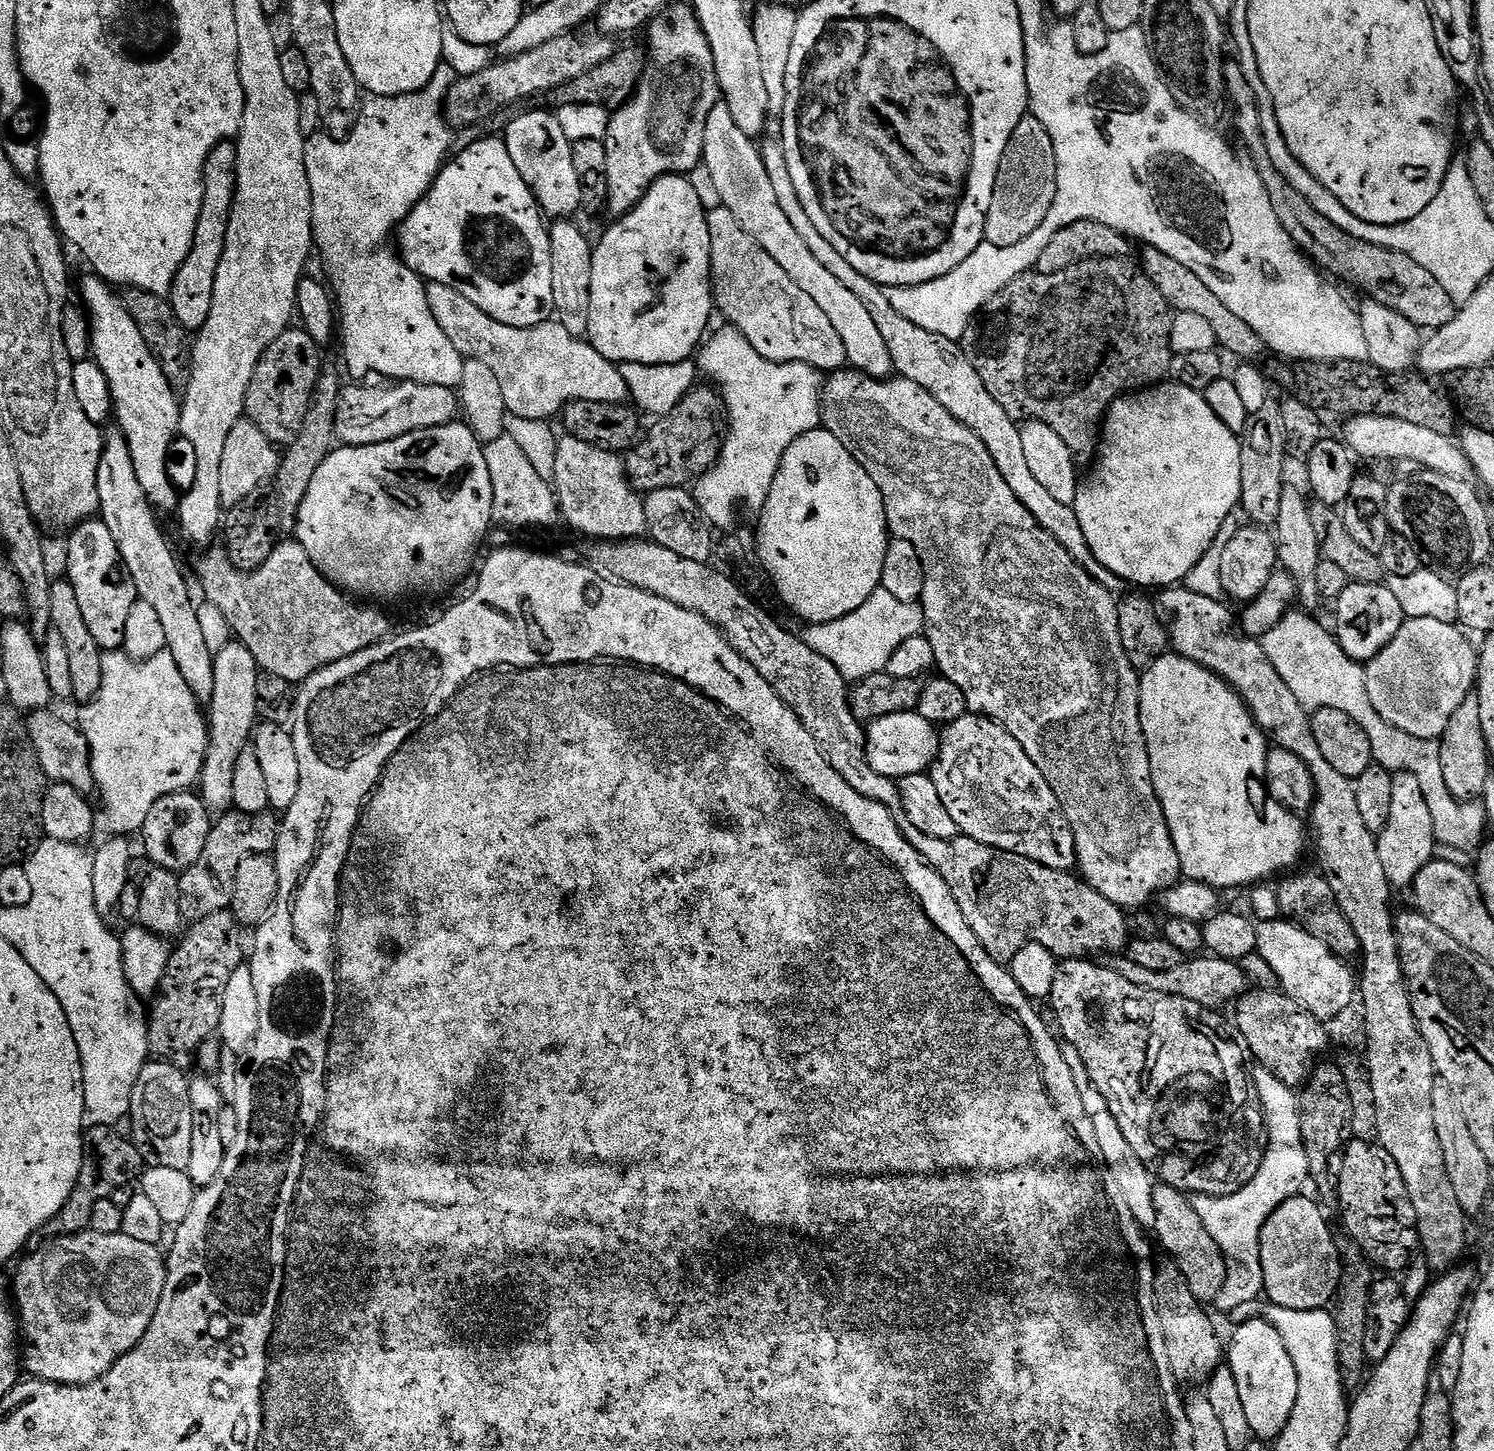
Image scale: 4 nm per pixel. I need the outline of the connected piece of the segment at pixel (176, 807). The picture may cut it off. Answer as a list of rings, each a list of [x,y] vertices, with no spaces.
[[[185,790],[166,794],[158,798],[158,802],[154,802],[154,808],[142,822],[144,852],[152,859],[151,863],[155,867],[181,874],[201,857],[213,823],[208,807],[195,791]]]

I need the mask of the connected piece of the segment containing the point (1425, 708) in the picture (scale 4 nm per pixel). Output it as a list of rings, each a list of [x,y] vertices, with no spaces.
[[[1435,618],[1405,619],[1403,626],[1394,634],[1390,641],[1373,660],[1367,661],[1366,694],[1370,694],[1370,702],[1374,702],[1374,710],[1390,722],[1398,730],[1406,734],[1414,734],[1414,738],[1439,740],[1446,726],[1450,726],[1450,718],[1458,706],[1470,695],[1476,687],[1476,665],[1478,652],[1467,640],[1469,637],[1456,624],[1438,622]]]

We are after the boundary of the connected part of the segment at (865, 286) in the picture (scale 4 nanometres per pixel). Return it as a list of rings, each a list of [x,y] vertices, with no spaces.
[[[779,139],[768,140],[762,144],[760,157],[766,166],[770,186],[774,186],[778,206],[782,206],[782,214],[786,214],[786,218],[790,218],[790,223],[794,225],[794,230],[798,230],[802,242],[806,242],[808,249],[814,253],[814,258],[818,258],[818,262],[822,262],[822,266],[826,266],[826,270],[830,270],[830,274],[834,274],[834,278],[838,278],[838,282],[842,282],[846,290],[851,290],[857,298],[862,298],[862,306],[870,310],[870,318],[874,318],[879,332],[882,333],[882,339],[886,342],[886,350],[890,350],[893,369],[903,379],[918,382],[922,390],[930,390],[930,394],[934,394],[934,398],[938,398],[938,402],[942,402],[942,406],[946,406],[946,410],[950,410],[950,414],[954,414],[958,422],[962,422],[970,431],[978,434],[982,446],[990,450],[990,458],[994,458],[994,466],[998,466],[998,474],[1002,474],[1006,486],[1014,490],[1014,498],[1018,498],[1018,502],[1022,502],[1022,506],[1026,506],[1026,510],[1034,514],[1038,526],[1042,526],[1042,530],[1051,534],[1064,547],[1066,554],[1070,554],[1070,558],[1074,558],[1074,562],[1078,562],[1078,566],[1087,570],[1107,592],[1123,593],[1125,591],[1123,588],[1126,588],[1125,581],[1120,580],[1118,574],[1106,570],[1106,566],[1102,566],[1102,562],[1094,558],[1086,542],[1086,534],[1082,534],[1082,526],[1076,517],[1075,507],[1058,502],[1034,478],[1033,471],[1029,469],[1025,459],[1020,433],[1021,425],[1012,420],[1010,414],[1006,414],[1006,410],[998,406],[998,402],[994,402],[994,394],[986,390],[982,378],[978,378],[978,370],[970,366],[959,343],[950,338],[942,338],[942,334],[930,334],[930,330],[922,330],[922,326],[914,326],[910,318],[902,318],[902,314],[898,314],[894,306],[890,306],[887,291],[870,278],[858,274],[858,270],[854,270],[854,266],[850,266],[850,262],[846,262],[846,258],[842,258],[842,254],[838,254],[838,250],[834,250],[834,246],[830,246],[830,242],[826,242],[826,238],[818,234],[818,229],[814,227],[814,222],[810,222],[806,210],[802,210],[802,202],[798,202],[798,190],[794,190],[794,182],[790,178],[790,166],[786,166],[784,146]]]

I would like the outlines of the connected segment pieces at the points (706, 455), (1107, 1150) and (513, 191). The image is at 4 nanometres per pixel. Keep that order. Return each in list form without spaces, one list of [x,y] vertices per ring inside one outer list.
[[[693,387],[692,391],[670,410],[670,414],[659,417],[652,429],[645,431],[637,439],[631,448],[623,453],[624,469],[628,475],[628,480],[633,488],[641,494],[662,490],[663,487],[678,487],[687,489],[695,485],[700,477],[705,476],[716,464],[720,456],[720,446],[722,443],[722,433],[726,428],[726,409],[724,407],[724,397],[720,395],[715,387],[708,388]]]
[[[1067,1042],[1060,1044],[1060,1050],[1066,1066],[1072,1071],[1078,1094],[1082,1096],[1082,1110],[1086,1110],[1086,1118],[1090,1118],[1090,1126],[1094,1126],[1094,1139],[1098,1142],[1098,1150],[1102,1150],[1106,1170],[1110,1170],[1114,1194],[1118,1196],[1118,1201],[1122,1206],[1126,1210],[1130,1210],[1130,1214],[1136,1219],[1136,1223],[1140,1225],[1141,1229],[1152,1230],[1155,1226],[1152,1202],[1154,1177],[1152,1173],[1146,1170],[1142,1158],[1138,1158],[1138,1154],[1134,1154],[1130,1142],[1126,1142],[1126,1138],[1122,1135],[1122,1130],[1118,1130],[1118,1118],[1114,1118],[1114,1114],[1110,1114],[1110,1106],[1106,1102],[1106,1098],[1102,1098],[1102,1094],[1092,1084],[1092,1079],[1082,1058],[1078,1058],[1078,1050],[1074,1050],[1074,1046],[1070,1046]]]
[[[485,138],[466,150],[456,152],[440,169],[440,173],[436,175],[436,181],[433,182],[427,194],[416,203],[414,210],[404,220],[403,224],[399,225],[399,236],[398,255],[410,270],[417,272],[425,281],[450,286],[450,290],[458,290],[458,294],[462,294],[462,298],[470,298],[470,302],[474,302],[474,306],[478,306],[478,310],[490,314],[490,318],[515,328],[533,328],[539,324],[549,323],[553,319],[555,304],[549,229],[546,227],[545,217],[540,211],[540,206],[537,204],[534,194],[526,186],[522,174],[518,174],[518,166],[514,166],[514,158],[510,158],[510,150],[506,150],[503,139]]]

